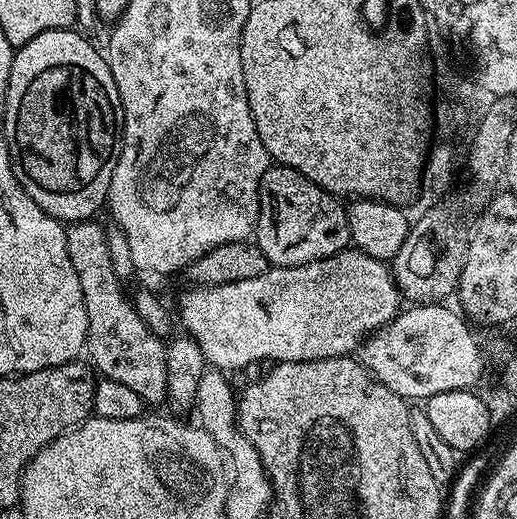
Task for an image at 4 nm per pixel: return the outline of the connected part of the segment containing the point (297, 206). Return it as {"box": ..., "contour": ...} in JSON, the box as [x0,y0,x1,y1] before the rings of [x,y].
{"box":[254,165,352,266],"contour":[[[269,165],[260,181],[260,215],[254,242],[272,266],[305,266],[349,249],[352,233],[345,203],[294,168]]]}

